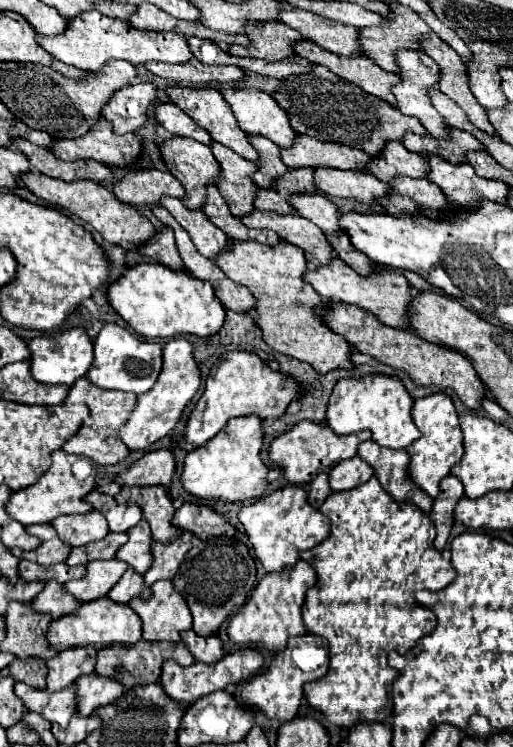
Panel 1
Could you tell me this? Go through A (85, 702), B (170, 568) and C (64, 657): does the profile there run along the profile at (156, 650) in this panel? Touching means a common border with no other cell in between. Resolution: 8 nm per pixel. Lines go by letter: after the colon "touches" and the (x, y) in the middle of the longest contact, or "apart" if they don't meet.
A: touches (110, 679)
B: apart
C: touches (96, 659)

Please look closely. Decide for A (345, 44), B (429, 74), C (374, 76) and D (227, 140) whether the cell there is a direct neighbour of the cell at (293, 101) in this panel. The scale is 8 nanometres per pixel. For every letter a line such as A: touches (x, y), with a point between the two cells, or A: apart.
A: apart
B: touches (414, 117)
C: touches (354, 84)
D: apart

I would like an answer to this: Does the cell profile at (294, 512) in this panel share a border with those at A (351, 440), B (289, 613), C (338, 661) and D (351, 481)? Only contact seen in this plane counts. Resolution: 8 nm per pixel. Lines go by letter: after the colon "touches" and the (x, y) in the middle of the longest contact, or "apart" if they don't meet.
A: touches (297, 484)
B: touches (284, 569)
C: touches (323, 539)
D: apart

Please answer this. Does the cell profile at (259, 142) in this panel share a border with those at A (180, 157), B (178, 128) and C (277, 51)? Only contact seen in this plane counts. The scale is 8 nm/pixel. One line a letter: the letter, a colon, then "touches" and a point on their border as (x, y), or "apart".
A: apart
B: apart
C: apart

